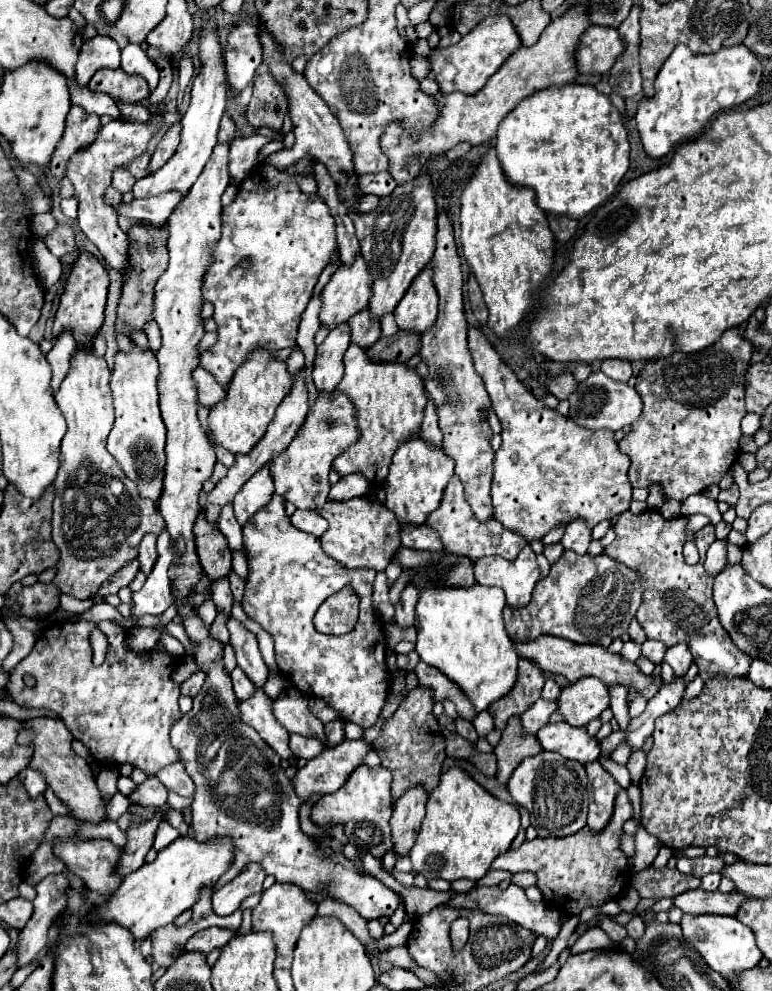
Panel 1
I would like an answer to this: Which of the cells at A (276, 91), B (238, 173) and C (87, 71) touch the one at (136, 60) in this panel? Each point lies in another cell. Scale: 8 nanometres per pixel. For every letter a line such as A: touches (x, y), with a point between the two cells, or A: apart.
A: apart
B: apart
C: touches (119, 58)

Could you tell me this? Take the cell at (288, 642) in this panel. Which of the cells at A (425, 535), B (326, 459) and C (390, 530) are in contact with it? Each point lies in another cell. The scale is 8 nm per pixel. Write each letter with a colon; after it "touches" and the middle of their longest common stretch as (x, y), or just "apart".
A: apart
B: touches (280, 497)
C: touches (342, 564)

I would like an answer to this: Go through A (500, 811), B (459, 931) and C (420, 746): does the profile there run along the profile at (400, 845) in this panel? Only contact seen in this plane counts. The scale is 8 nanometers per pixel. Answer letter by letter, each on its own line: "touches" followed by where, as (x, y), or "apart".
A: touches (420, 824)
B: apart
C: touches (410, 789)

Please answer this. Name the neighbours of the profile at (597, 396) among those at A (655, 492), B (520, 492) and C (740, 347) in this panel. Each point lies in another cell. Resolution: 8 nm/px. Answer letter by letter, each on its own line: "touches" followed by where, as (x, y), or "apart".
A: apart
B: touches (587, 428)
C: touches (640, 411)

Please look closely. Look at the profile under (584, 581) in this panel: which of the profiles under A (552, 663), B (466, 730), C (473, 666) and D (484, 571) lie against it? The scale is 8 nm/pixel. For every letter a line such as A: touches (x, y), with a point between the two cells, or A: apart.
A: touches (563, 638)
B: apart
C: touches (505, 626)
D: touches (528, 603)

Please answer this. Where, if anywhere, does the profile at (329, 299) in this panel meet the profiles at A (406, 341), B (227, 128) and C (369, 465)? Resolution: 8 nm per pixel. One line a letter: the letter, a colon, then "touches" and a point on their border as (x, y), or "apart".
A: apart
B: apart
C: apart

